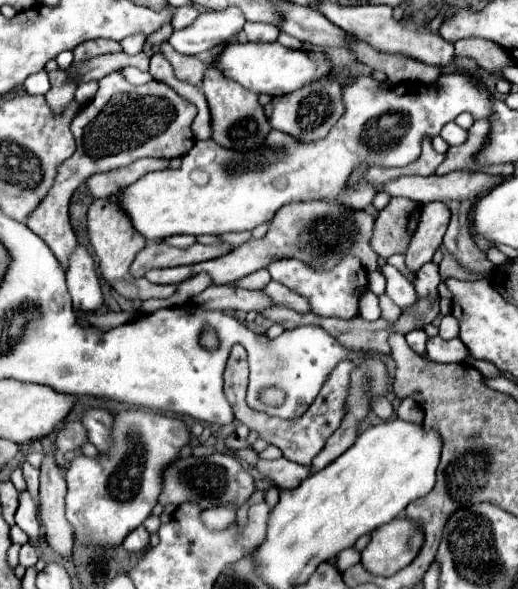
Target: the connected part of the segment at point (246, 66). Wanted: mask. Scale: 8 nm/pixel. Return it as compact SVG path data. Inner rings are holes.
M278 41L274 43L228 43L224 51L212 61L224 77L244 85L244 89L252 89L254 93L268 93L268 95L284 95L292 93L296 87L302 87L308 81L320 79L324 73L330 71L330 63L322 53L314 51L294 51L286 49Z

